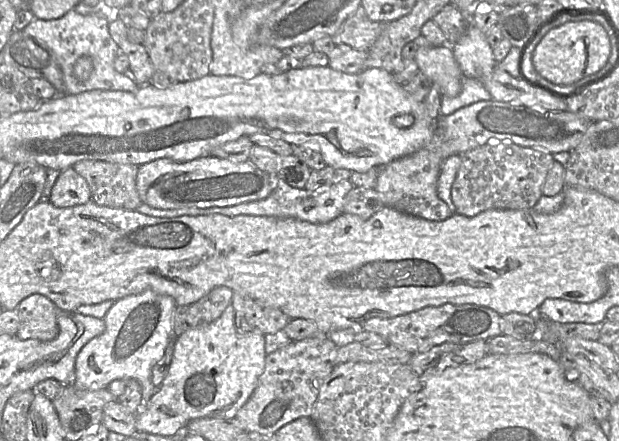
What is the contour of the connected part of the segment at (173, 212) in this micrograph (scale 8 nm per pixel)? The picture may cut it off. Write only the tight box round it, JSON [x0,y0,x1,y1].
[137,176,354,224]

